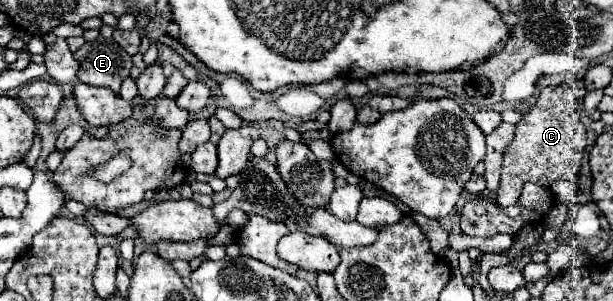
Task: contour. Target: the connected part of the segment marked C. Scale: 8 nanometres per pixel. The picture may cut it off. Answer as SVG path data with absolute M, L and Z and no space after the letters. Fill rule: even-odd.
M546 86L534 108L522 116L516 124L516 136L504 152L502 180L496 196L496 204L508 208L516 204L522 186L526 182L552 186L556 180L576 182L582 170L582 156L586 148L586 128L582 124L578 100L568 86ZM576 178L576 180L574 180Z

